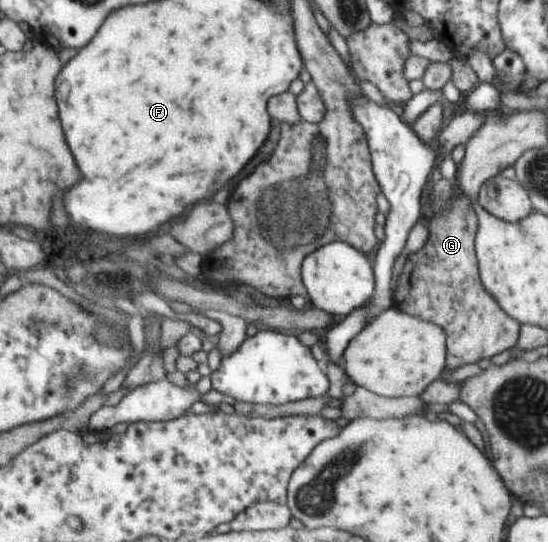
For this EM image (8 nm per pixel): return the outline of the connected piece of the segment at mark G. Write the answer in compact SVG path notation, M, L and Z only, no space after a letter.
M453 194L441 206L442 212L430 224L426 243L408 256L397 278L394 306L444 327L448 335L446 368L459 368L513 348L522 326L497 306L480 278L475 253L479 214L474 204L459 201Z

